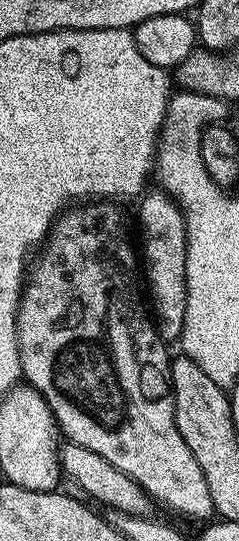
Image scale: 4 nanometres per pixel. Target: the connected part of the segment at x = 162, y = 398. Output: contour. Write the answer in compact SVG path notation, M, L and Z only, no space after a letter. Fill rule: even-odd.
M100 202L95 206L84 206L81 212L69 211L61 215L52 230L44 257L40 260L40 265L36 270L31 271L30 281L27 283L20 299L20 309L16 316L16 333L20 342L20 370L23 379L31 387L46 398L46 402L51 406L56 423L63 435L71 443L78 446L86 446L86 450L94 450L94 454L102 454L110 466L122 470L153 501L156 500L164 508L169 508L172 512L177 512L180 516L193 516L200 520L203 516L212 516L213 507L210 498L210 489L207 486L206 478L203 477L202 468L194 454L190 452L190 447L186 446L182 434L179 433L175 424L175 398L172 396L172 380L169 376L170 350L169 345L159 336L153 317L146 307L145 297L142 294L142 284L136 281L136 270L138 274L138 252L132 249L132 244L128 241L128 224L124 221L124 216L119 212L117 205L112 202Z

